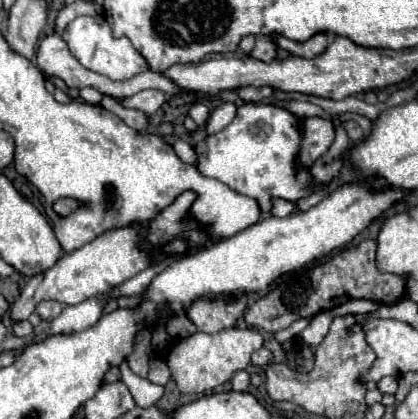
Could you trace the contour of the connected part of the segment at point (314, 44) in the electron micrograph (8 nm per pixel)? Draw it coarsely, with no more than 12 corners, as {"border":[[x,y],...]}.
{"border":[[327,34],[303,44],[271,36],[279,48],[299,58],[315,58],[327,46]]}

